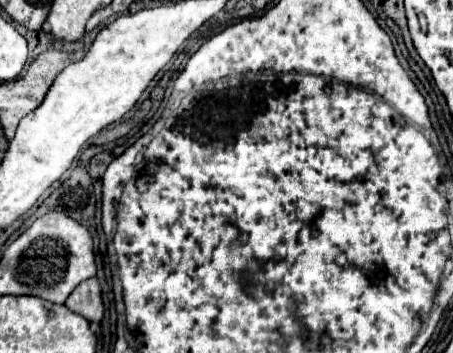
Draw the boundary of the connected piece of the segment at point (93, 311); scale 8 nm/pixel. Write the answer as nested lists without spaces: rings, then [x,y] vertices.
[[[92,277],[78,285],[78,289],[74,289],[74,293],[66,299],[66,307],[84,315],[88,321],[100,321],[104,317],[104,303],[98,279]]]

